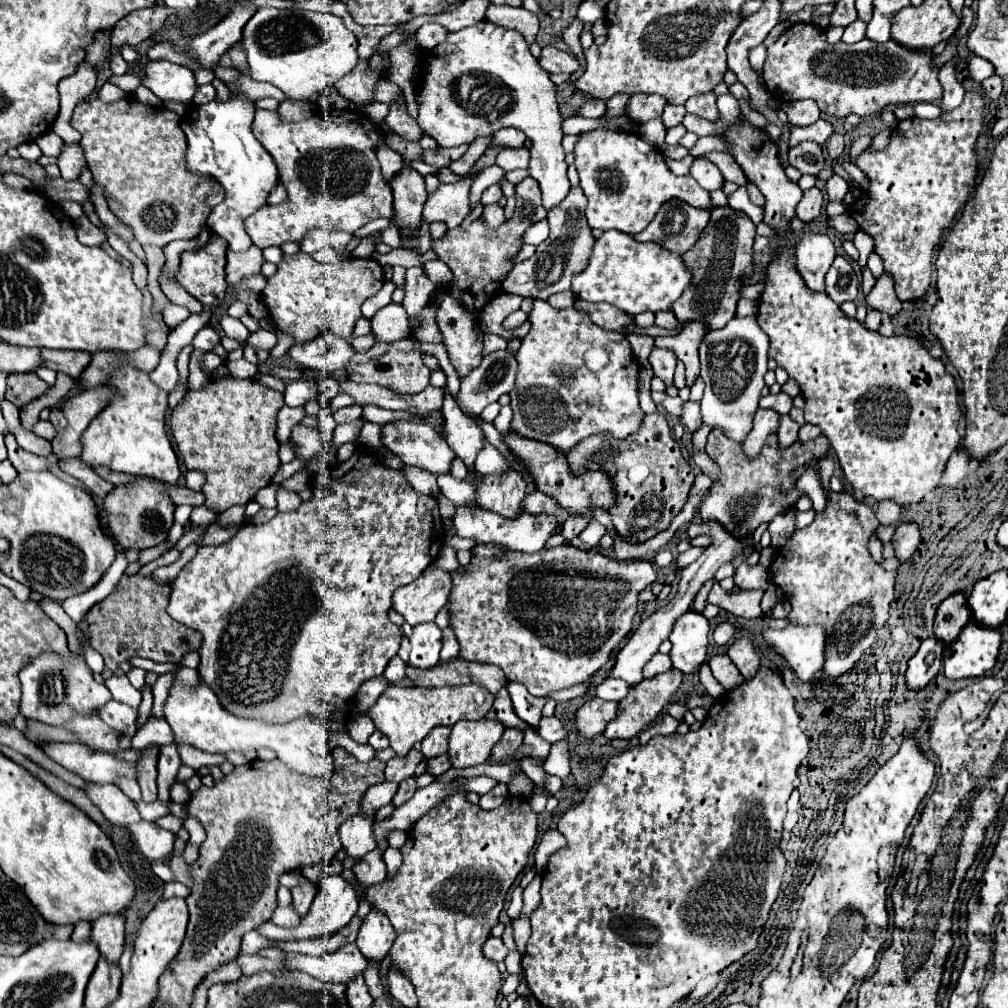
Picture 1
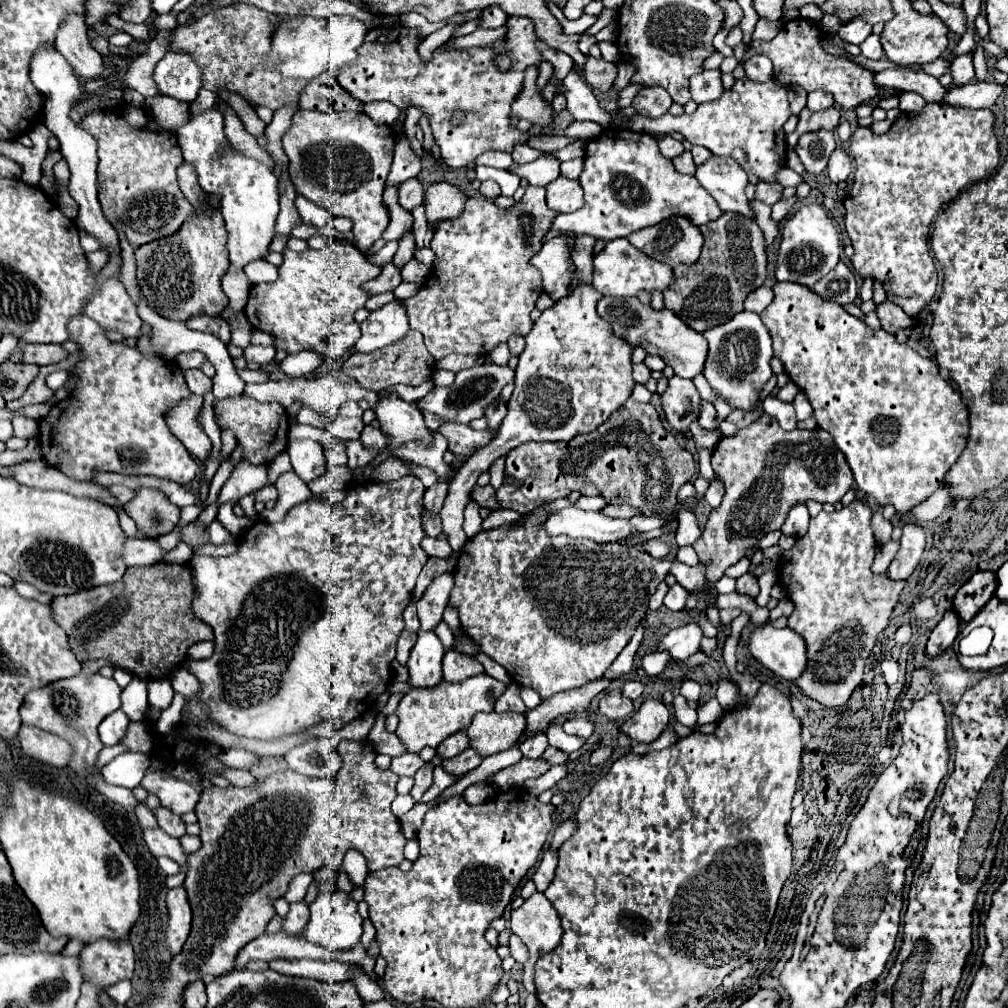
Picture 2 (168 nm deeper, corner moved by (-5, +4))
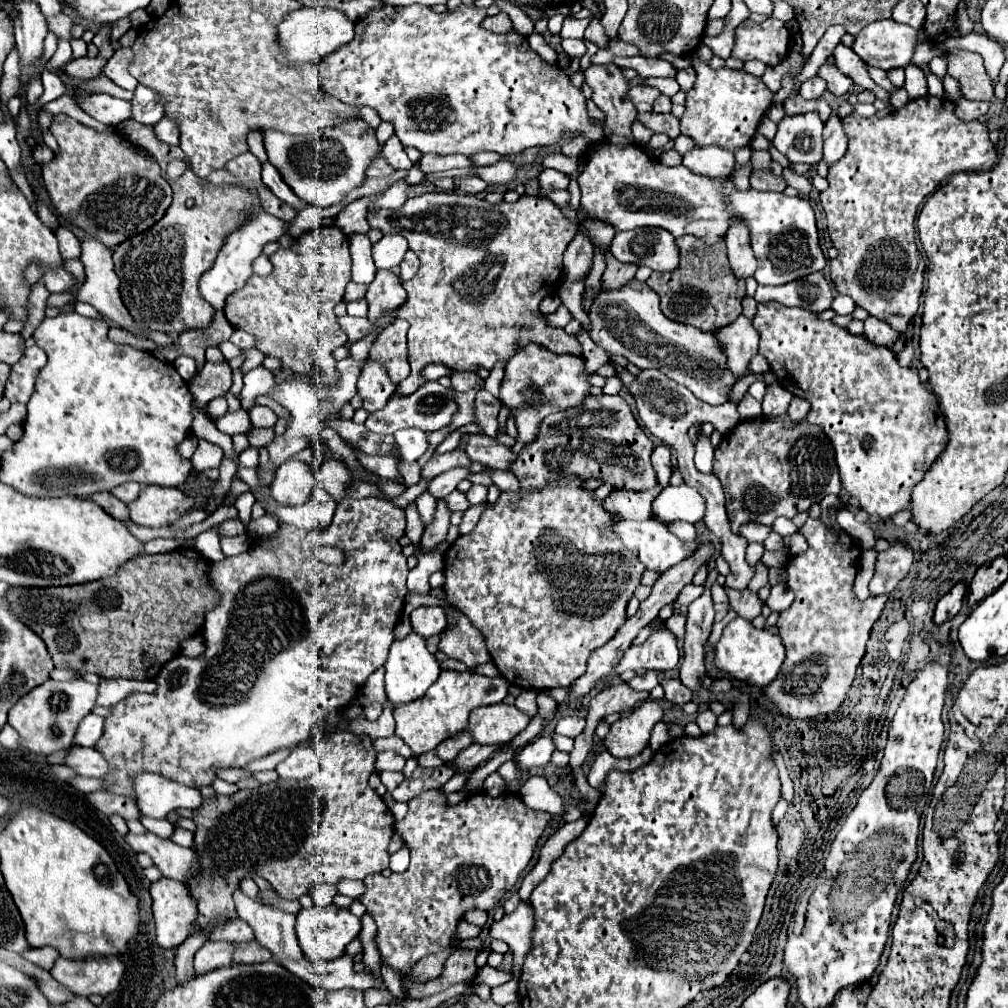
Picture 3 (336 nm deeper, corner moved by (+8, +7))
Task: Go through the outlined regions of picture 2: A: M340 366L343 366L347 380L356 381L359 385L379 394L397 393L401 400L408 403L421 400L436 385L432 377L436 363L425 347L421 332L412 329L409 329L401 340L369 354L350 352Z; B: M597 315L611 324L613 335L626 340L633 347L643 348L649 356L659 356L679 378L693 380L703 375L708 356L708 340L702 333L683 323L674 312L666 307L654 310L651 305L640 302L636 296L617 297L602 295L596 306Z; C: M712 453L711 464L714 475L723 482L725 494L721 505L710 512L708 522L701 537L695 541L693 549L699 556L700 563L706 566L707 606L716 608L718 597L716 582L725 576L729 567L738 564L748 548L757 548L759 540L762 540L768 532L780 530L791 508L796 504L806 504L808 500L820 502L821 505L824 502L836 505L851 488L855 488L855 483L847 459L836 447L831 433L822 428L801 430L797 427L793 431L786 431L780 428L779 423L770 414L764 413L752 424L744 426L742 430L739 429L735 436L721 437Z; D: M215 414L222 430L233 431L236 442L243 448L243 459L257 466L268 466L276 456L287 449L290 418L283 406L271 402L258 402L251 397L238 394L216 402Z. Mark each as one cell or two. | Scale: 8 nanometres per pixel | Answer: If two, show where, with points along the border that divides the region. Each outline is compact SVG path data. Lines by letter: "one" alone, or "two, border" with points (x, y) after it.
A: two, border (431, 377), (428, 376), (414, 386), (395, 384), (388, 386), (382, 391)
B: one
C: one
D: one

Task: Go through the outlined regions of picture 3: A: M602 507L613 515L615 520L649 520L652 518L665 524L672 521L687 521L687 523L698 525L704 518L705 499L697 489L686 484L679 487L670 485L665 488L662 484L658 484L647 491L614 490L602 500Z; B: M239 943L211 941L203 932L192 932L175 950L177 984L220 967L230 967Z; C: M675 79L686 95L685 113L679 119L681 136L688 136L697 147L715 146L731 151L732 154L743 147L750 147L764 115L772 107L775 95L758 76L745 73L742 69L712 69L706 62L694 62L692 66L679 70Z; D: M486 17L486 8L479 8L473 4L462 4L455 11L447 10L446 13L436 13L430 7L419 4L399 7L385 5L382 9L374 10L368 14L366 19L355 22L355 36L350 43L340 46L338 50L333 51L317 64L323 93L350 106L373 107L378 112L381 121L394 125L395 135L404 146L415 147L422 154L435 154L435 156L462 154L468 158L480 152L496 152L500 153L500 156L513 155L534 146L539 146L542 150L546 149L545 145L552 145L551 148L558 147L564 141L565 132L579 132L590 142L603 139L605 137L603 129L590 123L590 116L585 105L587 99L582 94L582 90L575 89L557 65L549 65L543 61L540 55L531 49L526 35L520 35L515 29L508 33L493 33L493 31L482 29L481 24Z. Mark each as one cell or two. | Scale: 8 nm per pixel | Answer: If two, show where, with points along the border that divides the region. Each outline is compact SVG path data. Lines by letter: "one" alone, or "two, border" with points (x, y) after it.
A: two, border (662, 487), (661, 491), (650, 503), (651, 517)
B: two, border (207, 937), (193, 957), (193, 967), (196, 975)
C: two, border (693, 65), (696, 74), (695, 80), (689, 90), (684, 93)
D: one

